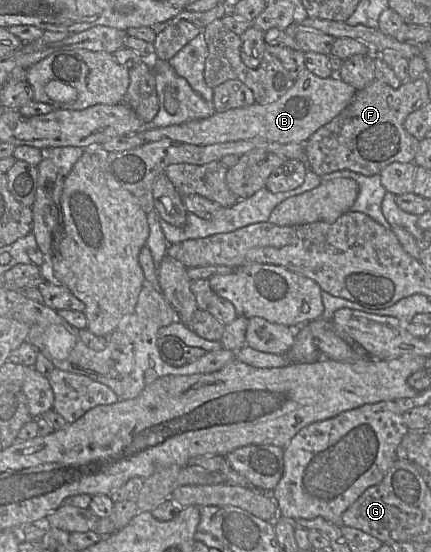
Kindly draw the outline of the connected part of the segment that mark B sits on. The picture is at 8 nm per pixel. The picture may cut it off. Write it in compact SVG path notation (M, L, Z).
M304 69L299 74L293 86L271 103L254 103L249 106L228 109L222 112L215 111L213 115L204 119L191 120L165 127L149 128L141 132L140 136L145 142L170 139L193 145L210 145L238 140L267 140L279 143L304 144L320 127L329 123L346 108L356 92L357 90L353 86L342 81L336 74L328 78L320 78L308 69Z

